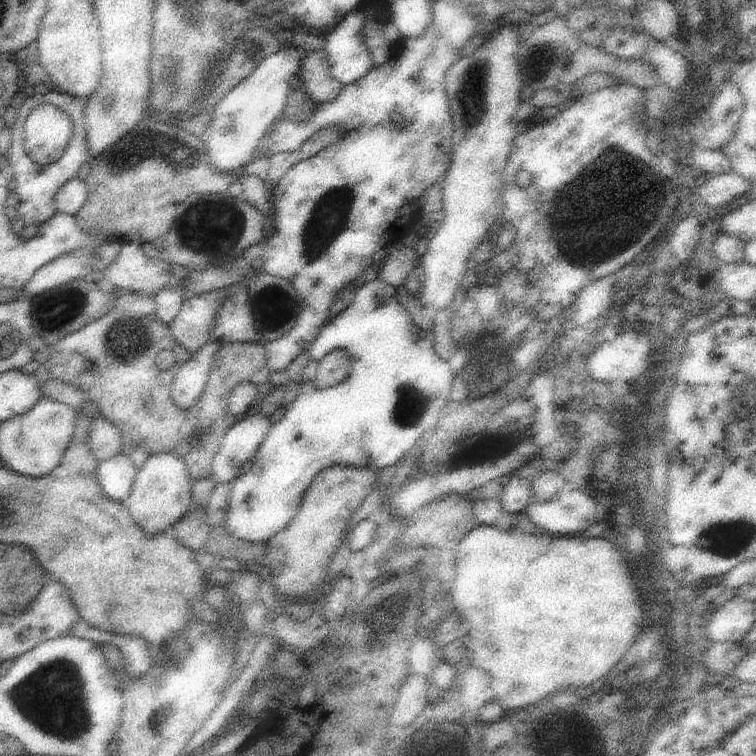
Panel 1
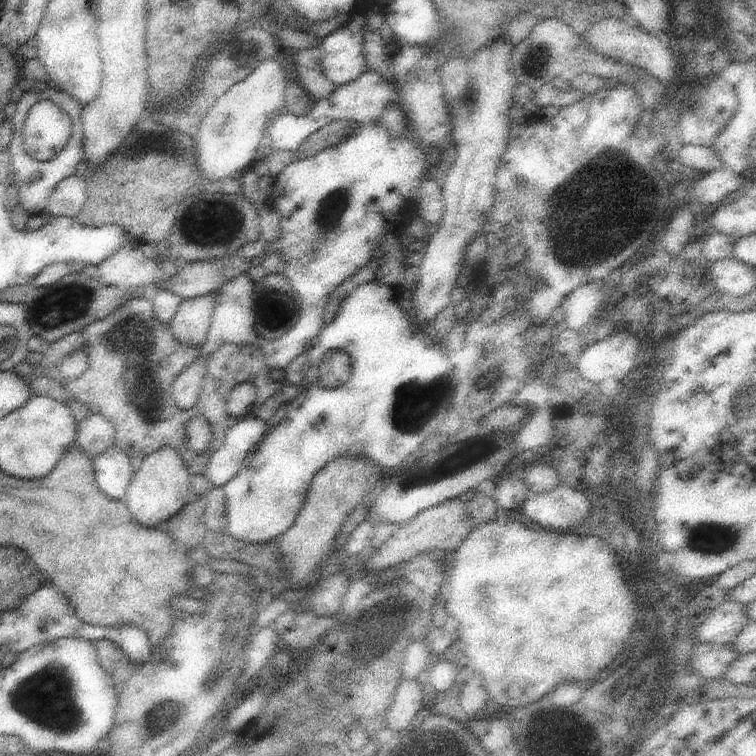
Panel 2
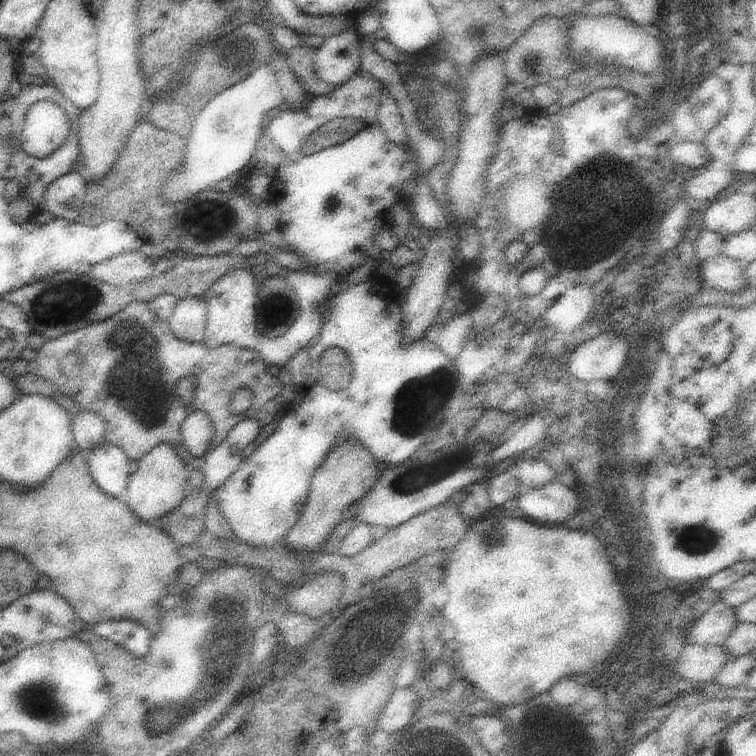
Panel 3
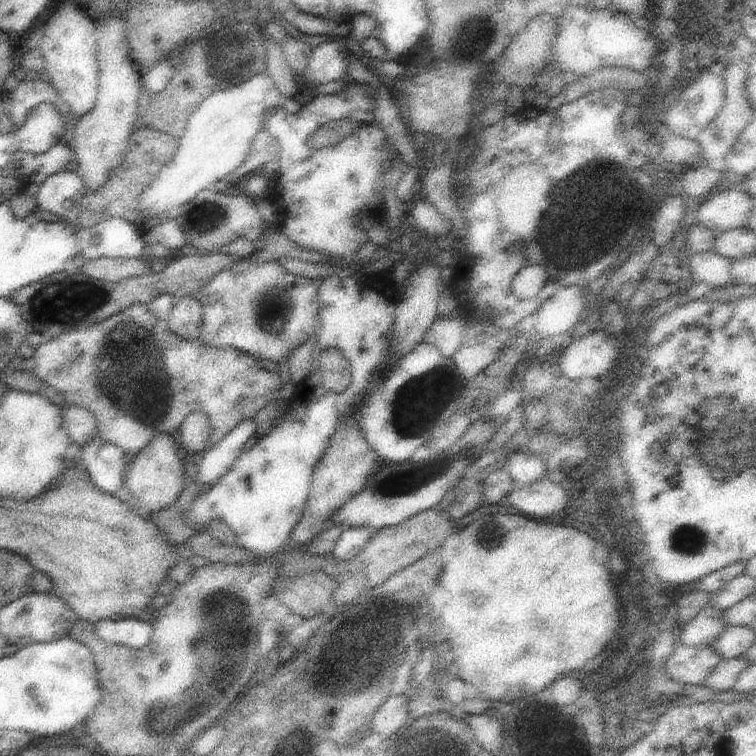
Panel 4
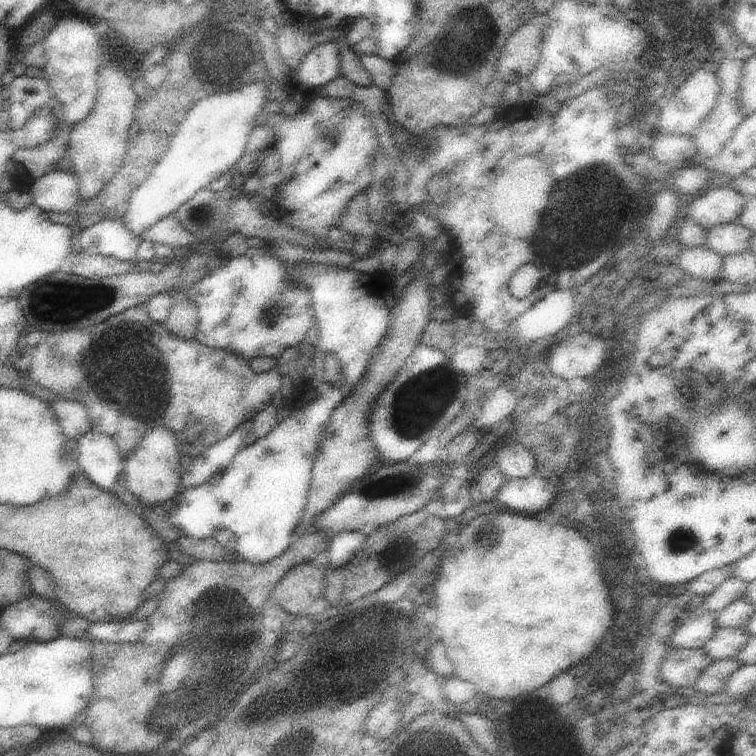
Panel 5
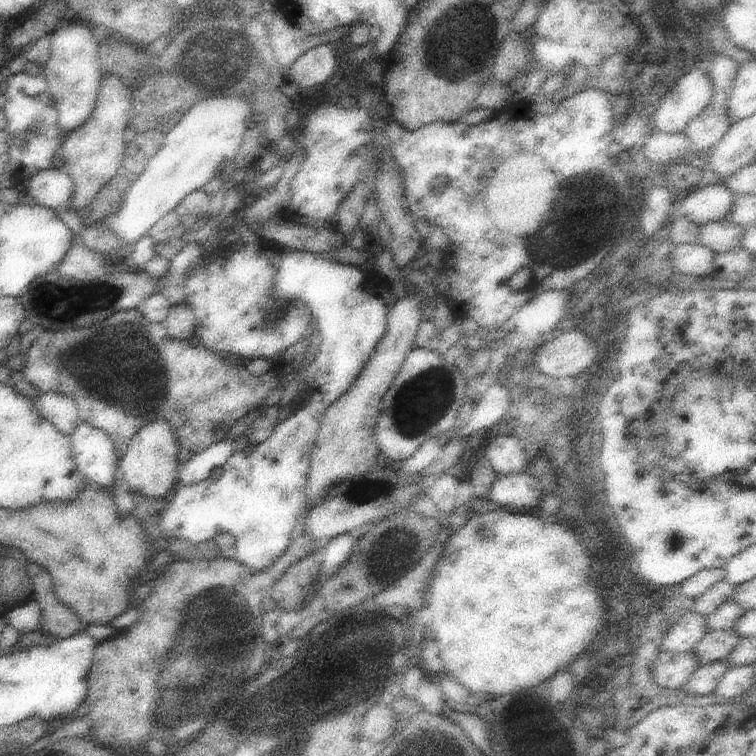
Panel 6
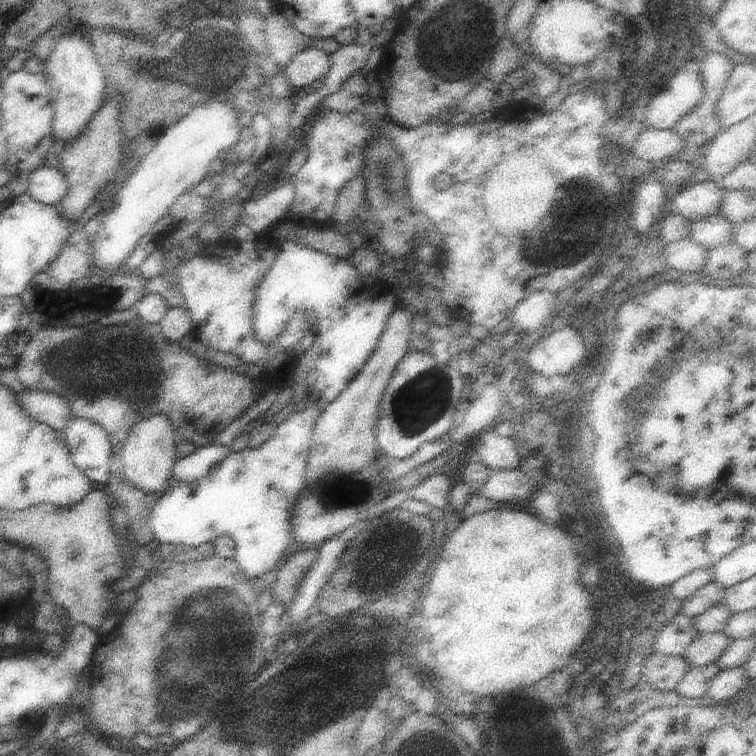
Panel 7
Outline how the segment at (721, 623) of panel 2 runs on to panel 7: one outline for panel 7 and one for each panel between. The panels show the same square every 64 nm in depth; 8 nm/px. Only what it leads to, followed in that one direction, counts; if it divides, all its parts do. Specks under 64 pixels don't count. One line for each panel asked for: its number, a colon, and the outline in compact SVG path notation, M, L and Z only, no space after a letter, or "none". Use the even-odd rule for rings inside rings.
3: M717 602L689 630L687 644L689 646L693 646L693 644L723 646L737 624L739 624L739 618L735 616L735 608L729 606L729 604Z
4: M709 604L707 608L699 610L699 614L691 622L683 626L681 644L697 648L713 646L719 640L719 636L725 632L725 628L727 628L725 610L717 610L715 606Z
5: M697 608L679 626L679 630L675 630L675 634L671 638L671 648L687 648L687 650L703 648L705 642L711 640L717 630L719 630L717 612Z
6: M691 610L663 638L661 652L675 652L675 654L693 652L707 632L711 632L707 624L707 616Z
7: M677 614L671 618L671 624L665 624L655 640L653 640L653 656L661 654L661 656L681 656L685 652L685 648L697 638L701 636L695 628L693 618L687 618L685 614Z

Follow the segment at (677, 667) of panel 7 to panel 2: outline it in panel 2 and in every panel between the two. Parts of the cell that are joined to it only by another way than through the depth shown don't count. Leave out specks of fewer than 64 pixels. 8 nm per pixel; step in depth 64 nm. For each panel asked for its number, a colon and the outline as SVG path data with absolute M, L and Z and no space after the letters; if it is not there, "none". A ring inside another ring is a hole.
2: M695 644L691 652L691 666L695 672L699 672L703 678L717 678L721 680L731 662L739 654L733 646L721 646L721 644Z
3: M693 644L681 650L681 656L675 662L675 672L683 676L683 680L691 682L713 682L717 674L723 670L727 662L731 662L731 654L723 646L703 646Z
4: M679 642L673 656L667 660L665 670L673 680L681 684L701 686L721 660L723 656L713 646L697 648L697 646L683 646Z
5: M671 648L661 664L661 676L667 684L679 688L693 688L697 678L705 668L709 668L715 660L707 656L703 648L687 650L687 648Z
6: M661 652L655 662L653 676L661 688L679 690L689 682L693 672L699 670L701 666L703 666L703 662L699 660L699 656L695 652L683 652L683 654Z

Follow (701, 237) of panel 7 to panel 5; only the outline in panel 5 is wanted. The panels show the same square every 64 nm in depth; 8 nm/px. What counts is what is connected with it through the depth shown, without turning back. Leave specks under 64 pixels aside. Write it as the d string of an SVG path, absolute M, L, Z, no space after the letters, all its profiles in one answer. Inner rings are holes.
M725 224L707 230L707 242L709 242L707 246L723 258L749 252L753 248L751 238L753 232L741 224Z

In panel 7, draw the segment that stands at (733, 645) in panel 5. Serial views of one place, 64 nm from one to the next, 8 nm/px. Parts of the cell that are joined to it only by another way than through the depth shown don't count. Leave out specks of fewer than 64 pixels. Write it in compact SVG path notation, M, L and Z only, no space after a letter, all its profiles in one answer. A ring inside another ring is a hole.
M715 632L715 634L701 634L697 636L681 654L689 666L693 668L703 668L707 664L715 664L715 660L721 658L721 654L727 650L727 646L733 640L725 632Z

